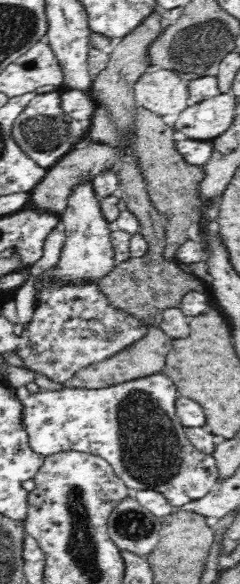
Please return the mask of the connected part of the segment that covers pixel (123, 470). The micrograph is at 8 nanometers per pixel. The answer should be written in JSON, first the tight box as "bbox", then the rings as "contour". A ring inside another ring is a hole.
{"bbox":[16,372,218,508],"contour":[[[164,372],[142,376],[130,382],[108,388],[66,388],[46,391],[37,387],[21,386],[16,394],[23,404],[22,420],[28,433],[29,445],[42,456],[58,452],[78,451],[99,456],[110,463],[118,478],[132,489],[161,492],[174,508],[189,504],[206,496],[218,483],[216,459],[200,452],[189,440],[185,426],[176,416],[176,399],[180,394],[173,380]]]}

